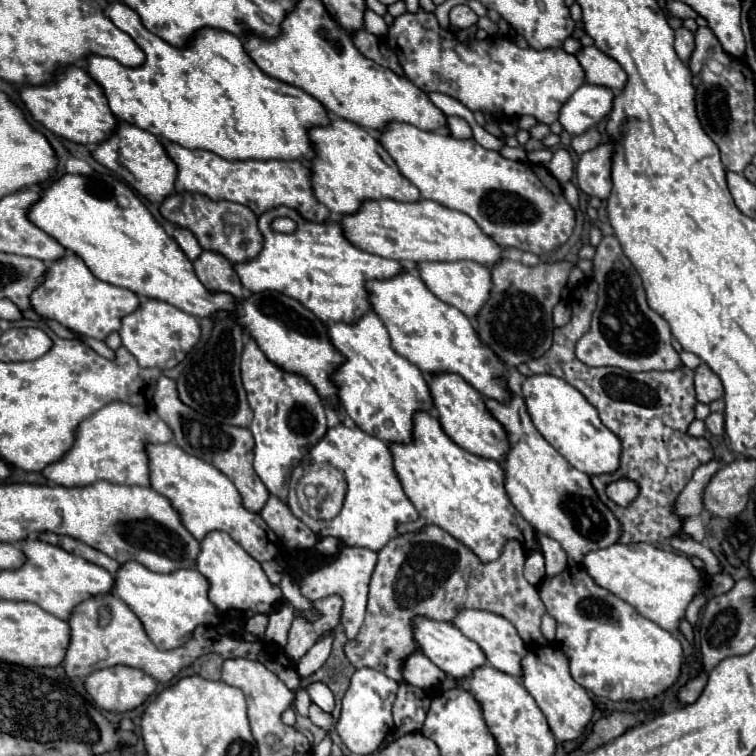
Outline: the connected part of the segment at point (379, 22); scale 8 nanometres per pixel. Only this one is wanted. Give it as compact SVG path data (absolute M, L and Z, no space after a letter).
M369 9L369 11L365 11L365 31L373 33L373 35L379 37L379 39L385 39L387 33L389 33L389 27L387 27L387 23L383 21L383 17L379 17L377 13L373 13L373 11Z

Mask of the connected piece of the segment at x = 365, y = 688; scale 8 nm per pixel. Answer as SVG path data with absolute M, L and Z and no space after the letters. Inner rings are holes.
M357 669L353 673L351 685L341 699L341 715L335 725L341 741L347 745L351 753L357 753L357 755L375 753L379 743L385 739L385 735L393 731L391 705L395 701L395 693L397 693L397 681L389 679L381 671ZM357 725L367 725L367 727L357 727Z

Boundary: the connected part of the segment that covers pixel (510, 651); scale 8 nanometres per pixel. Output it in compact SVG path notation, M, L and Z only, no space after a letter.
M461 609L453 617L451 623L457 629L461 629L461 633L465 637L469 637L471 641L475 641L481 647L489 665L493 665L495 669L501 669L503 673L509 673L513 677L521 675L519 663L523 659L523 651L527 651L527 649L525 649L523 639L517 635L515 627L511 623L501 623L501 615L495 615L495 613L489 613L489 611L477 611L477 609Z

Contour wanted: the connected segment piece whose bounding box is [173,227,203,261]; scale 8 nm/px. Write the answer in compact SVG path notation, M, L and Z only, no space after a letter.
M175 229L175 233L173 233L173 237L175 237L175 241L179 243L179 247L181 247L181 251L187 255L187 259L189 261L195 261L199 255L201 255L201 247L199 247L199 243L197 243L197 239L187 231L187 229Z

